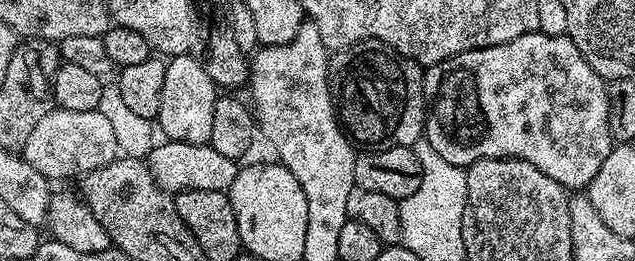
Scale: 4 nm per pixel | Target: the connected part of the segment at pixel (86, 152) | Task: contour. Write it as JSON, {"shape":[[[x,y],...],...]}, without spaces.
{"shape":[[[53,107],[46,118],[38,121],[30,138],[26,138],[26,146],[22,150],[23,158],[45,176],[50,182],[68,180],[71,176],[83,178],[88,172],[106,166],[117,159],[118,149],[114,142],[114,130],[110,126],[106,114],[90,110],[66,110]]]}

